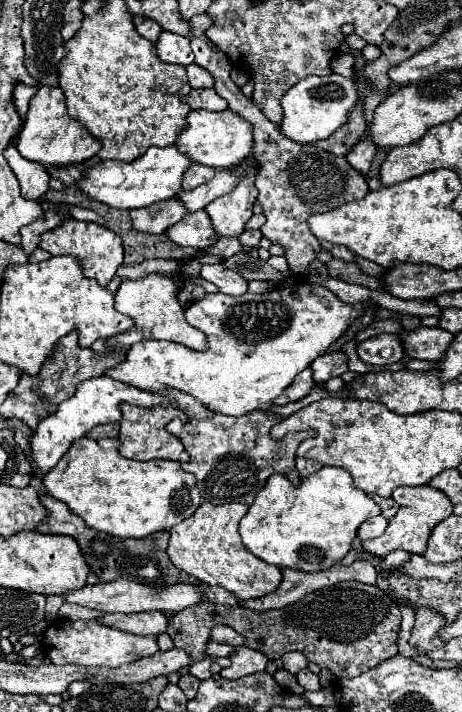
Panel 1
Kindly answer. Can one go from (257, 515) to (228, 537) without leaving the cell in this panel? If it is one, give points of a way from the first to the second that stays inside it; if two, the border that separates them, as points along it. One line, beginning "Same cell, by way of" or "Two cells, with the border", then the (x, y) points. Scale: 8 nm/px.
Two cells, with the border (249, 506), (247, 514), (241, 519), (238, 526), (238, 532), (240, 533), (243, 545), (255, 557), (280, 568)

